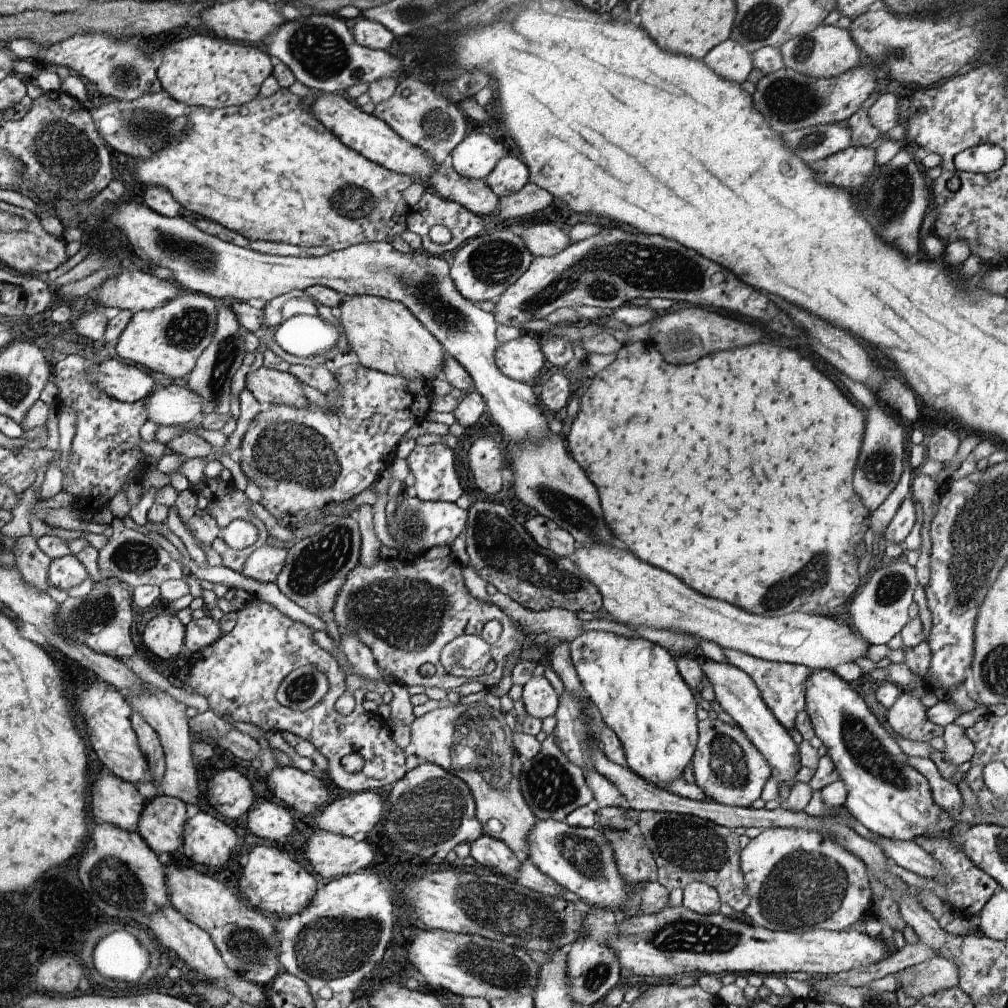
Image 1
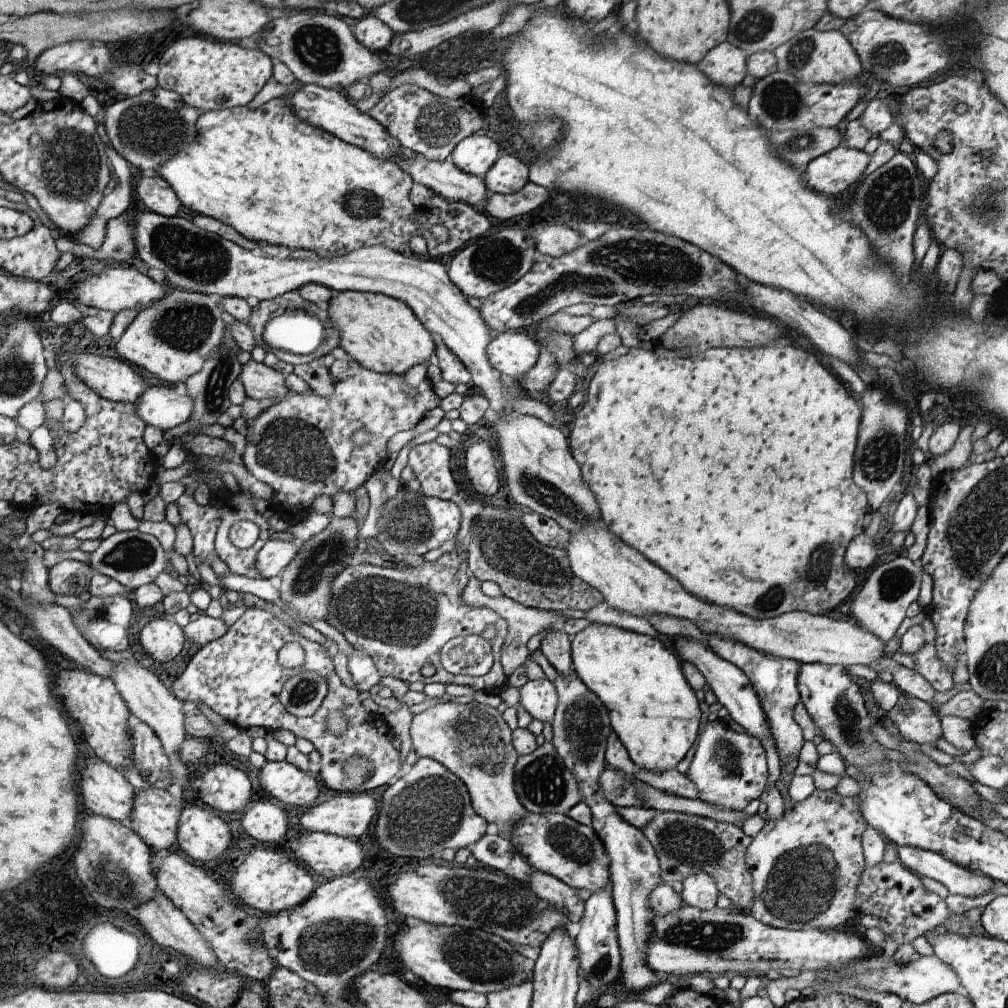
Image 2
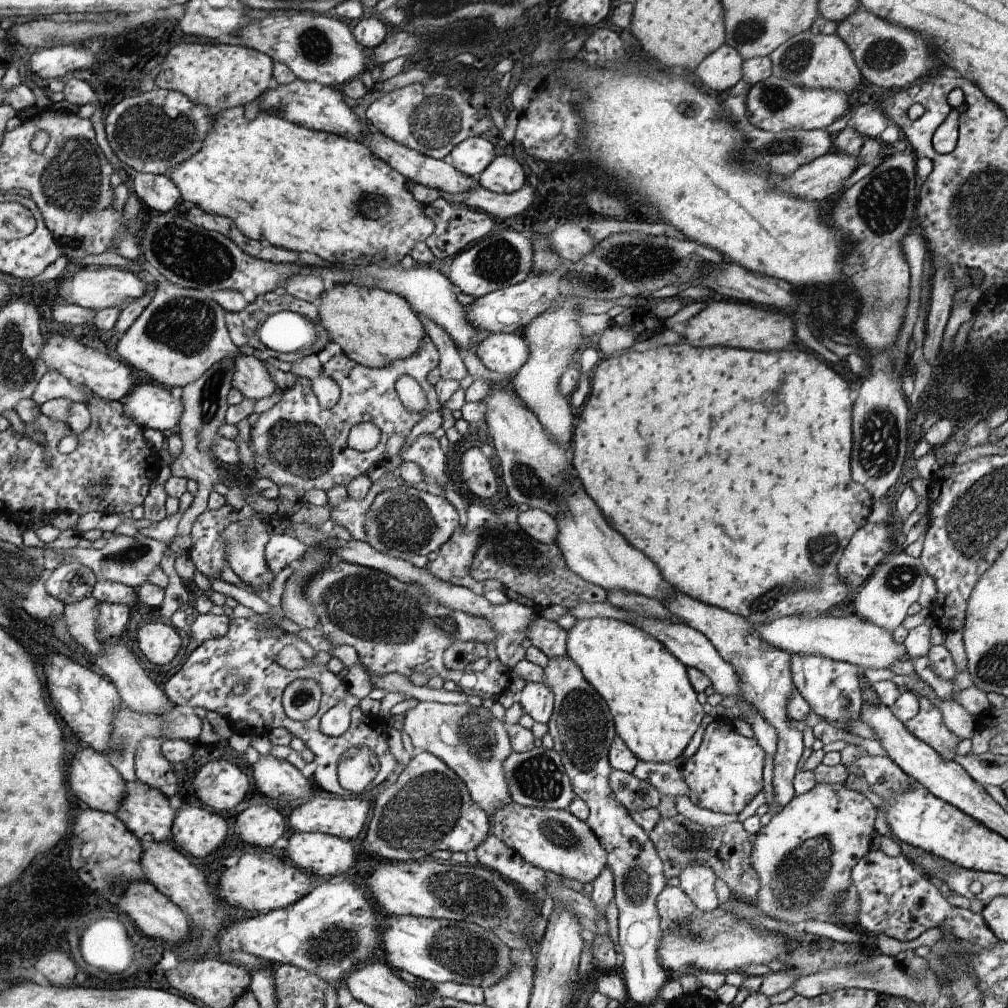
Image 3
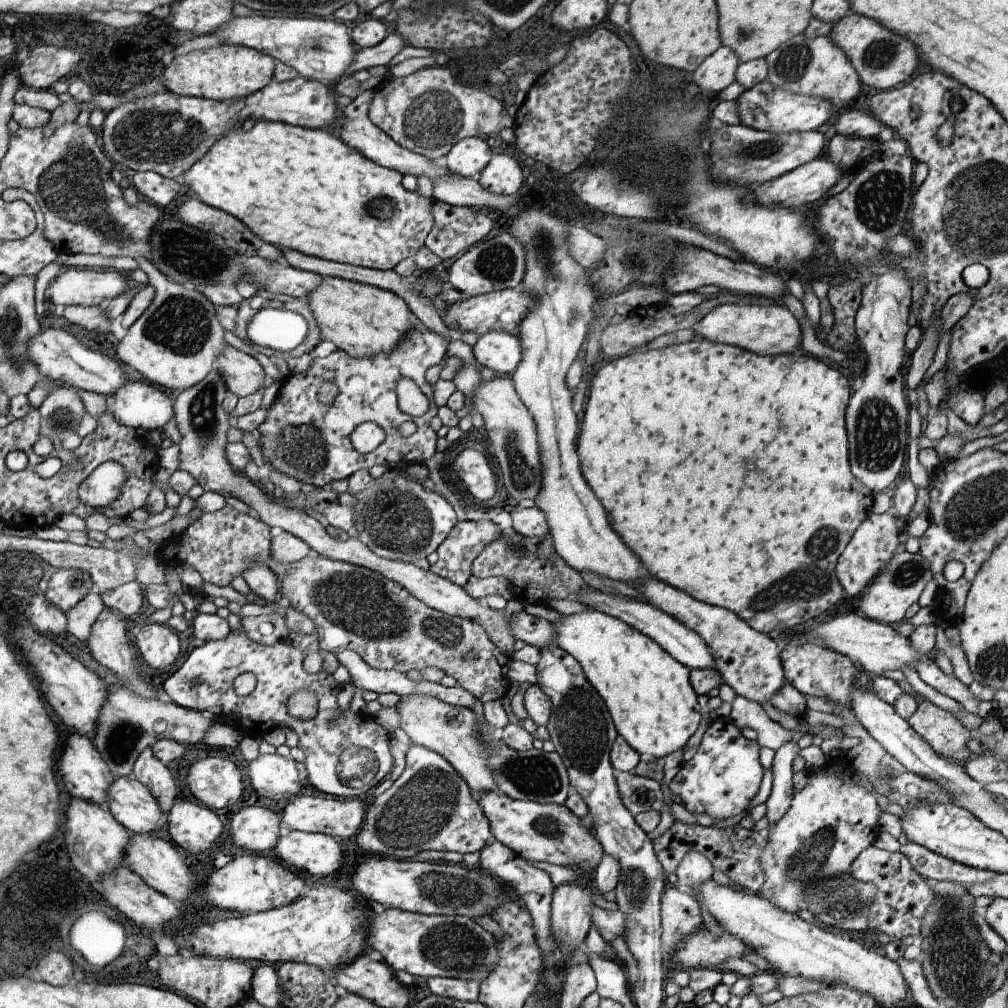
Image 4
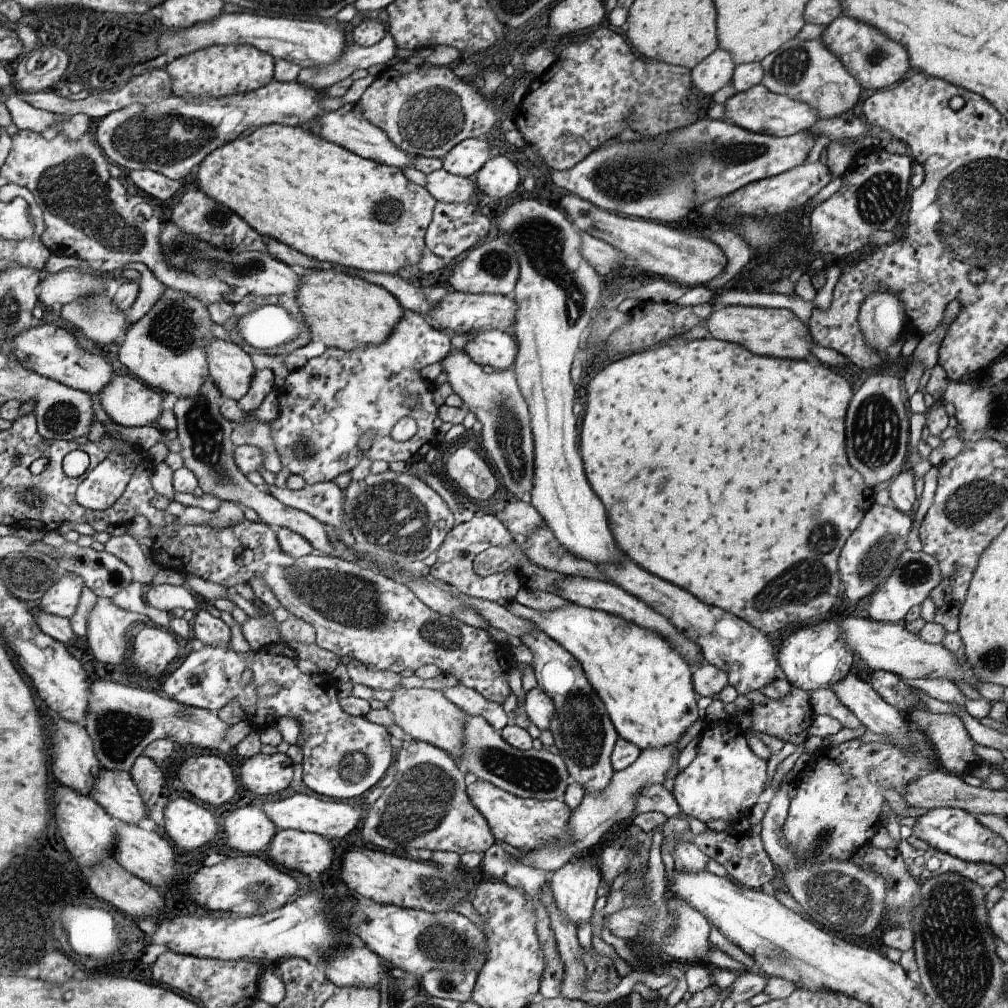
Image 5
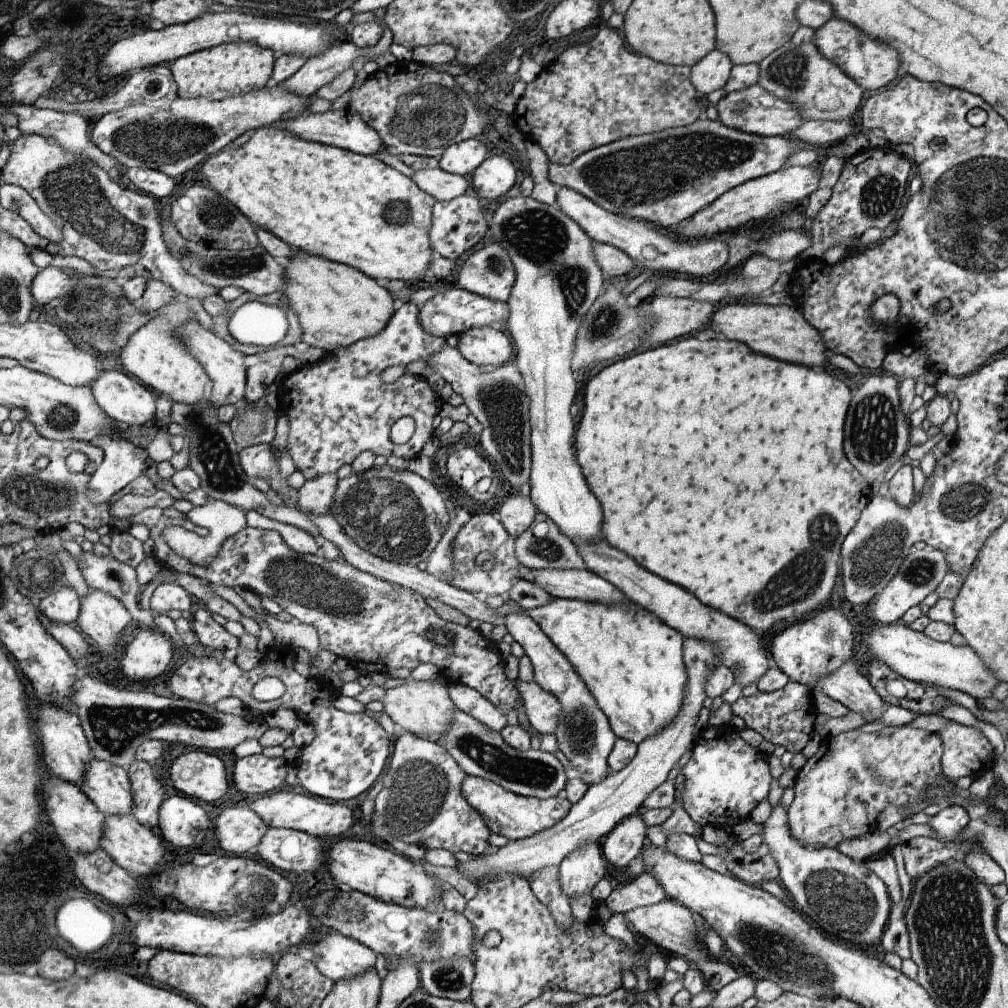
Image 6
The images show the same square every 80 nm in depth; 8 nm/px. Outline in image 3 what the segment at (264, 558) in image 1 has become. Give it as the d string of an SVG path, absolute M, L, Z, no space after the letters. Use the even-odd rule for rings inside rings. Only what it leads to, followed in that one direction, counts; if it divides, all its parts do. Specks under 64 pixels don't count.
M278 529L271 535L269 545L265 547L265 559L268 560L269 568L276 576L291 562L302 560L309 548L296 537Z

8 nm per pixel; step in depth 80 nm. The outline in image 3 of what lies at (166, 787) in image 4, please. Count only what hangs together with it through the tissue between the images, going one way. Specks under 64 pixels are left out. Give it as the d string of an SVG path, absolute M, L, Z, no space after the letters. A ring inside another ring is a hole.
M146 736L140 740L135 755L135 772L138 781L158 788L168 798L174 796L177 778L173 765L162 754L162 740Z

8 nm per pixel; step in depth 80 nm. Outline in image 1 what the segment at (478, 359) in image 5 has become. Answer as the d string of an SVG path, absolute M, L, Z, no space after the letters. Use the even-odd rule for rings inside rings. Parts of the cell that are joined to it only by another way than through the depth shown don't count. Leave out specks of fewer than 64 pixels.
M522 331L518 338L499 343L495 350L495 362L504 374L511 379L533 384L544 366L540 343L536 338Z

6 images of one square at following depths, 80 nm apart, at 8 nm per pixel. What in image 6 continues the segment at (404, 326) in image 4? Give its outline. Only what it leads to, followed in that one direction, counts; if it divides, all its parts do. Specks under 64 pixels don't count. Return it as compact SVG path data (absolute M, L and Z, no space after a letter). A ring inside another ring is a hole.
M294 251L294 256L283 262L287 277L282 293L288 298L303 330L301 342L316 346L327 353L346 349L364 338L382 334L390 318L397 312L397 301L384 283L372 279L360 270L326 258Z

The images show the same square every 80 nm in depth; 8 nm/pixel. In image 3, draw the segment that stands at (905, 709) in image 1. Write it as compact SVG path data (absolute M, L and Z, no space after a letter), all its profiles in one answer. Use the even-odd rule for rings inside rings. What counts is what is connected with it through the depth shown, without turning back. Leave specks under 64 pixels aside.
M920 696L918 700L920 700L918 714L904 722L904 726L910 734L928 744L942 759L952 761L956 747L961 742L960 738L946 728L942 712L932 705L928 698Z

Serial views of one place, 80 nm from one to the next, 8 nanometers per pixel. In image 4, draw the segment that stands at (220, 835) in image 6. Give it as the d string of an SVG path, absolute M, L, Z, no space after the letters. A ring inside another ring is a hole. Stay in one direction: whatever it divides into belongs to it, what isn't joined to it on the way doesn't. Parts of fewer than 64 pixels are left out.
M262 806L242 808L230 820L230 836L249 853L272 850L279 840L280 816Z

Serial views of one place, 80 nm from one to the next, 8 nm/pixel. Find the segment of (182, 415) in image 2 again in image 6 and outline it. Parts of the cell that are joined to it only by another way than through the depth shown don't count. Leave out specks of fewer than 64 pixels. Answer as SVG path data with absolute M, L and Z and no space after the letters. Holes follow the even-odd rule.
M118 370L102 371L91 390L108 418L128 427L143 426L156 416L158 395L130 377Z

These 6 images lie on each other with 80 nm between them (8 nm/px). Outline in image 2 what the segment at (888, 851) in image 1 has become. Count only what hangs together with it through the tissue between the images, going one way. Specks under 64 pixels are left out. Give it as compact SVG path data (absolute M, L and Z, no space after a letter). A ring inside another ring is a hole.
M897 845L899 861L920 877L934 878L948 888L950 893L962 896L982 896L994 890L996 879L984 873L973 873L932 851L908 845Z

